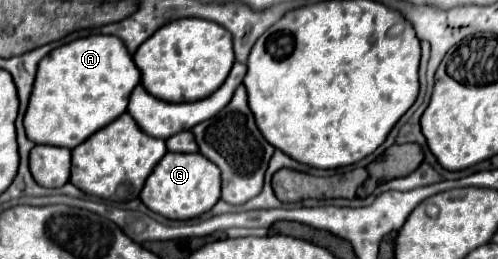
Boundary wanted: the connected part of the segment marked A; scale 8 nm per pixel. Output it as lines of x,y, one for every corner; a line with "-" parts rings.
89,35
57,47
39,63
35,87
23,119
27,137
33,143
73,149
127,111
129,95
139,81
141,73
119,37

